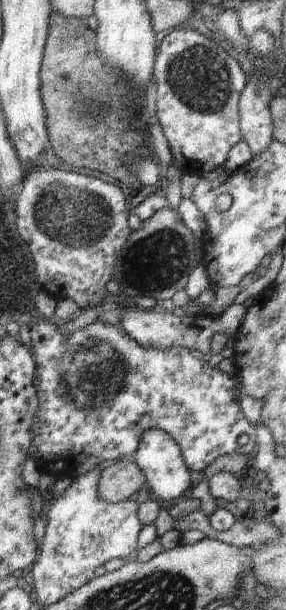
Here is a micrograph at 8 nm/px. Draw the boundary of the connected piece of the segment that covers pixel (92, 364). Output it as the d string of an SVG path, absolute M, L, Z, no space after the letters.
M99 317L66 337L61 334L61 323L56 318L44 318L29 327L40 399L40 409L32 424L32 457L47 463L46 473L54 478L72 477L88 457L100 458L101 462L134 459L149 429L163 429L169 433L192 471L204 471L211 461L227 453L252 456L255 452L256 428L241 415L237 405L239 399L235 399L235 379L221 373L217 366L211 367L195 359L185 347L145 349L124 329L117 329Z

